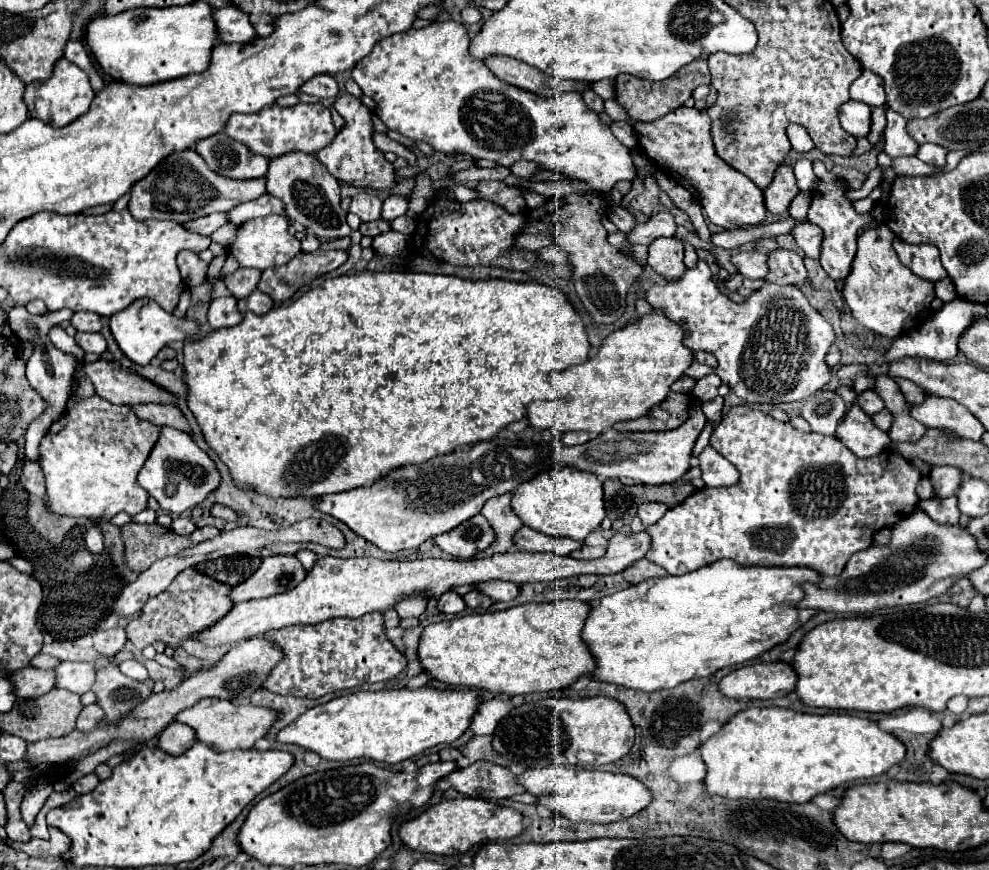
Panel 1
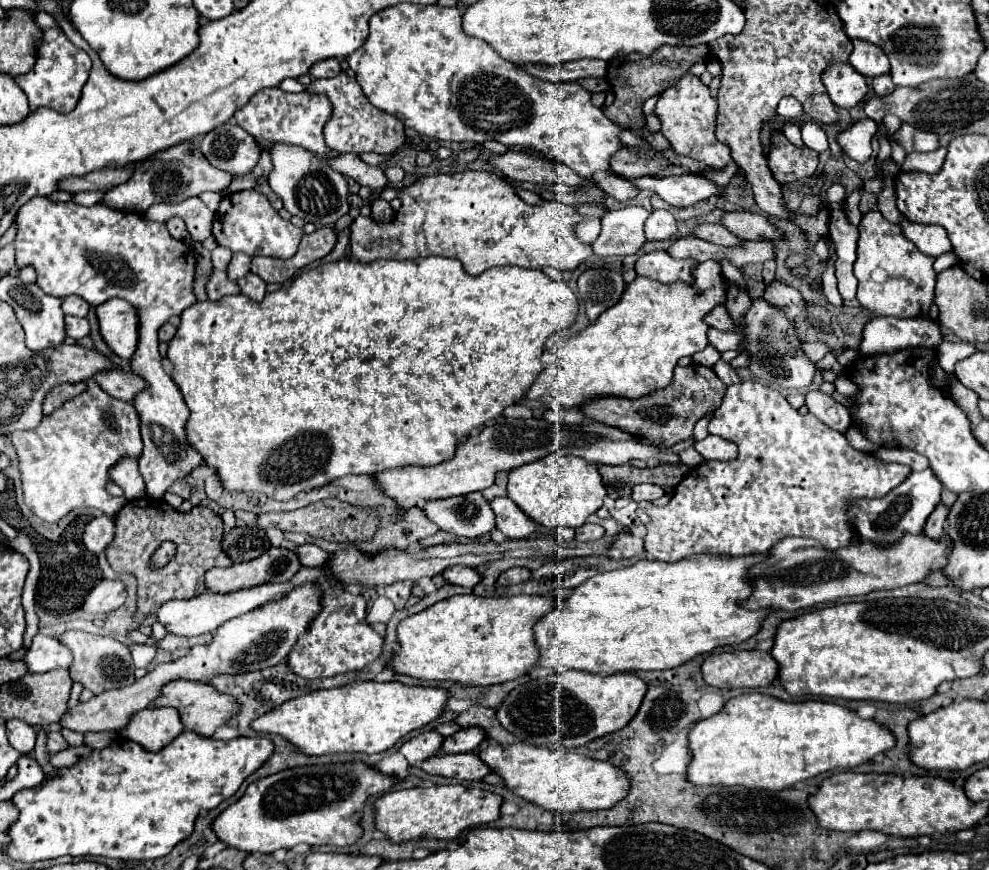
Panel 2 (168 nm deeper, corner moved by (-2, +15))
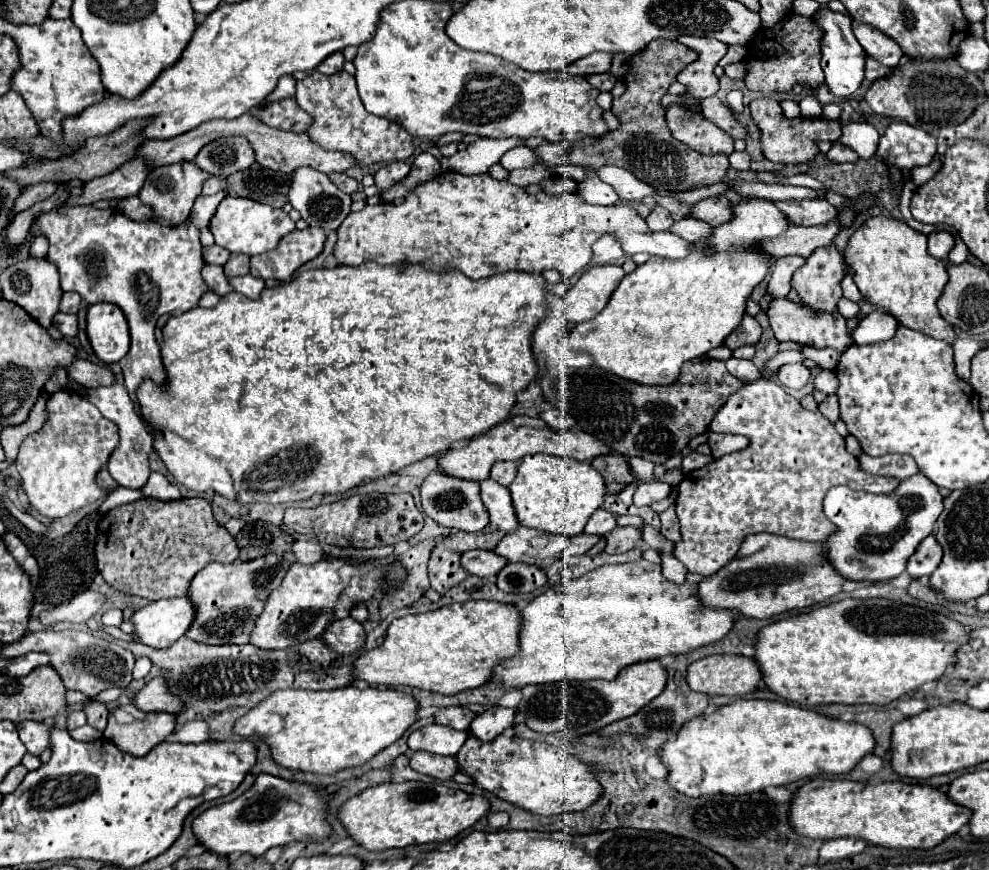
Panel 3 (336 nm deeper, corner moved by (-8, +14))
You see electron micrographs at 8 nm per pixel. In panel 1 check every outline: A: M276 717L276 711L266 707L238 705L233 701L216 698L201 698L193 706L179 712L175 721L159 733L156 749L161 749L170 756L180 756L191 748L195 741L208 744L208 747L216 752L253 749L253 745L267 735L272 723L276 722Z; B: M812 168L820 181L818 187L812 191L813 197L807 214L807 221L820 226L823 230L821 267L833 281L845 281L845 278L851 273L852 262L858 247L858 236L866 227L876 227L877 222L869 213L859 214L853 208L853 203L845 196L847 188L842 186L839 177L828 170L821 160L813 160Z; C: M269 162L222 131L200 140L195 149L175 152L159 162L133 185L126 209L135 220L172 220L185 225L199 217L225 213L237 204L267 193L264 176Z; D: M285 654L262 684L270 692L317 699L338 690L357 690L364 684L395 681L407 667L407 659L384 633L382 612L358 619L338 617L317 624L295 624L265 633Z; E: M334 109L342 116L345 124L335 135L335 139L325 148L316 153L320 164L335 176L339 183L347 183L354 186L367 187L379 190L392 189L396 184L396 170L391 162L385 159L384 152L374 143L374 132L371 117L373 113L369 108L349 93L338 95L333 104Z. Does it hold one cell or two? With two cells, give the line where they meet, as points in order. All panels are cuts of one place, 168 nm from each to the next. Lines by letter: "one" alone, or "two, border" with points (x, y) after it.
A: two, border (175, 721), (186, 724), (194, 732), (196, 740)
B: one
C: two, border (194, 149), (206, 165), (220, 175), (235, 179), (263, 178)
D: one
E: one

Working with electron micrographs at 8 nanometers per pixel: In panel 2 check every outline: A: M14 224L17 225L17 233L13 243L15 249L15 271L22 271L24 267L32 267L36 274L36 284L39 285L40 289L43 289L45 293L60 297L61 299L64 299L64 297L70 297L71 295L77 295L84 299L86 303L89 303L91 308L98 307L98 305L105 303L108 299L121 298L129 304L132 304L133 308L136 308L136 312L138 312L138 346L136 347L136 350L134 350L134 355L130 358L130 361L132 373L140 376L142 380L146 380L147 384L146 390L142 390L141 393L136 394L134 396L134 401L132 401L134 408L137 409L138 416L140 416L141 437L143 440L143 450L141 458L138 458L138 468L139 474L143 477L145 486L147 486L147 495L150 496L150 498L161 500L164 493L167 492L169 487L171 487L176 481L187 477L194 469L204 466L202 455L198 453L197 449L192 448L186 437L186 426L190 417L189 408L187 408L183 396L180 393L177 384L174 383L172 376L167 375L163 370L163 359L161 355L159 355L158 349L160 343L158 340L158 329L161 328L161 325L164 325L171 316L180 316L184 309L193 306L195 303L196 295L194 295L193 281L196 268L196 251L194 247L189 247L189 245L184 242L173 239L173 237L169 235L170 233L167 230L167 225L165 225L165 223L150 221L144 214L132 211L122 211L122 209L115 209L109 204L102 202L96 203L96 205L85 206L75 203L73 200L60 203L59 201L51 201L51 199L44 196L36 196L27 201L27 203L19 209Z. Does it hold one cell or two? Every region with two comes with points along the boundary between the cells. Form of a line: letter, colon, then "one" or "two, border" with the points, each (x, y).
A: one

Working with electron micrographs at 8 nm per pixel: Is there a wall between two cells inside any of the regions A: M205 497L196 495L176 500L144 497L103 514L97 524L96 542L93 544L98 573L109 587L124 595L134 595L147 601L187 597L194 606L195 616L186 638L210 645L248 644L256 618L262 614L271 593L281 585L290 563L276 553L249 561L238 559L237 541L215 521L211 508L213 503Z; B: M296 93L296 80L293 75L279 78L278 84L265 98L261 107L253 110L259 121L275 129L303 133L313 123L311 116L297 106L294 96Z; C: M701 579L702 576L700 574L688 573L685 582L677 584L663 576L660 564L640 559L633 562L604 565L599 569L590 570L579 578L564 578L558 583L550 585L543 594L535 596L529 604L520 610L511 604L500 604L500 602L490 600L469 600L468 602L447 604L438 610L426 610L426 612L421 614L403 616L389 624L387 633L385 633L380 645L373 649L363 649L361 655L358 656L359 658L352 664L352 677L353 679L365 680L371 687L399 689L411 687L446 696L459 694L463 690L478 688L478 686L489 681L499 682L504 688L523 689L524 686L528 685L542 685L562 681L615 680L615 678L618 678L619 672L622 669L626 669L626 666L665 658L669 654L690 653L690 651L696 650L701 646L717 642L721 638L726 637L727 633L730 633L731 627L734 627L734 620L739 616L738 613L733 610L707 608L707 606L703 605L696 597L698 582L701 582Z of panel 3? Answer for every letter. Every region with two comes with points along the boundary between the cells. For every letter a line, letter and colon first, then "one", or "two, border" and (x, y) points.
A: two, border (238, 559), (229, 563), (219, 561), (207, 563), (190, 580), (186, 596)
B: two, border (293, 98), (287, 97), (261, 107)
C: two, border (519, 610), (518, 651), (510, 657), (502, 659), (491, 669), (491, 680)

